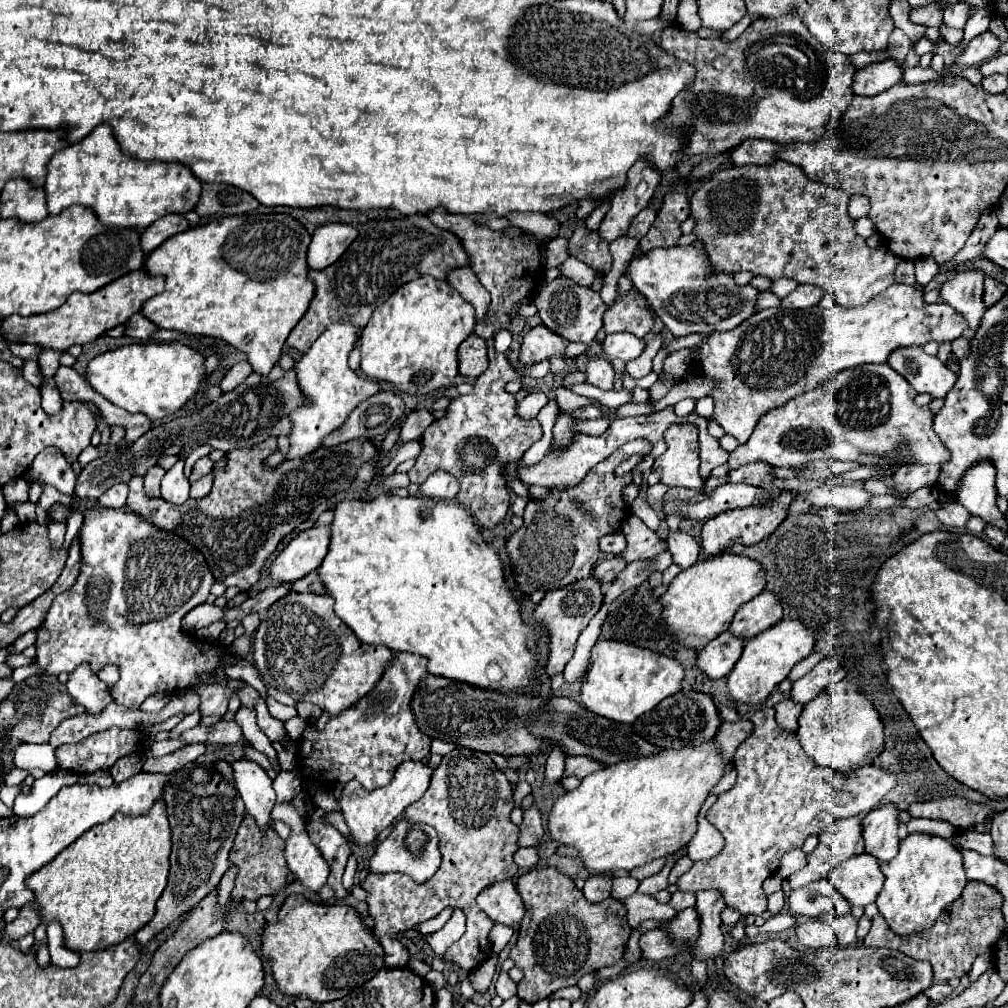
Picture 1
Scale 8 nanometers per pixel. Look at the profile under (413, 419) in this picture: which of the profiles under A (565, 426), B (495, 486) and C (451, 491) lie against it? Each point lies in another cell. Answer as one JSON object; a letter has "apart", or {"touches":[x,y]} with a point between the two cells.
{"A":"apart","B":{"touches":[426,429]},"C":"apart"}

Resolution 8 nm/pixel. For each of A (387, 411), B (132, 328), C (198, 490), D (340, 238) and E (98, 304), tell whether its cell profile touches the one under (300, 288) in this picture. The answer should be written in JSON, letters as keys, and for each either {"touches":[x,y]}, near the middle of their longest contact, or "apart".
{"A":"apart","B":{"touches":[149,320]},"C":"apart","D":{"touches":[306,252]},"E":{"touches":[160,292]}}

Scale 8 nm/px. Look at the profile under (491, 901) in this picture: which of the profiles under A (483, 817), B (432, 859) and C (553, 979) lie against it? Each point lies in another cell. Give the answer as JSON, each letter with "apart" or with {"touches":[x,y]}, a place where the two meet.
{"A":{"touches":[478,896]},"B":"apart","C":{"touches":[522,901]}}

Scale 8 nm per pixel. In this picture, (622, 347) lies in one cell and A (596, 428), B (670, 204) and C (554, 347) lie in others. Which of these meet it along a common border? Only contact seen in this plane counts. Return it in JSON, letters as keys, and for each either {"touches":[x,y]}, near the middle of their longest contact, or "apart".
{"A":"apart","B":"apart","C":"apart"}

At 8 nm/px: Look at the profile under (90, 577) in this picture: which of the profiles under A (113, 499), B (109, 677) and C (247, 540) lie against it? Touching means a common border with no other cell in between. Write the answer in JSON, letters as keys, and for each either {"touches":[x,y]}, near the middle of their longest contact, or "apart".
{"A":{"touches":[109,507]},"B":{"touches":[118,669]},"C":{"touches":[178,535]}}

